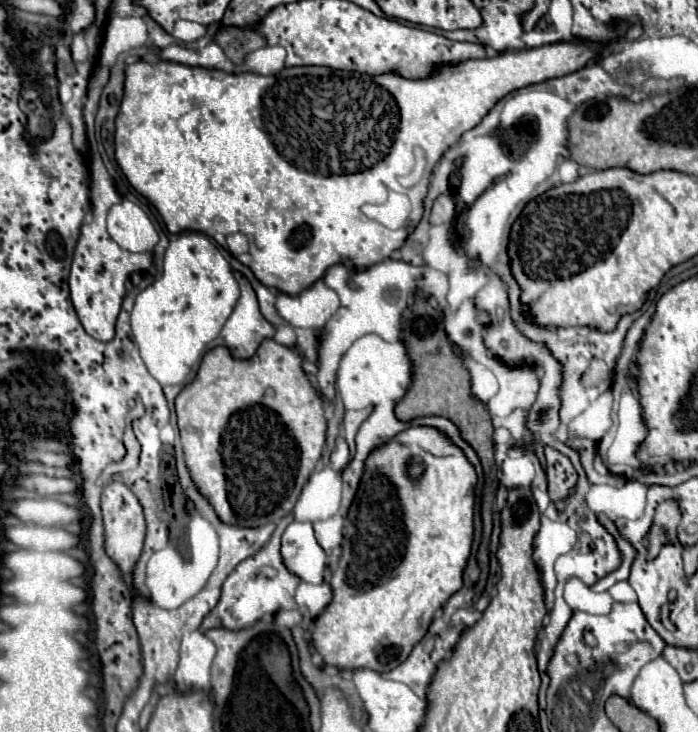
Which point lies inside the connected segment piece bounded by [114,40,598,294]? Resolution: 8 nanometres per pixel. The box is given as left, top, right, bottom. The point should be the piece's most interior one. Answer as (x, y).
(219, 152)

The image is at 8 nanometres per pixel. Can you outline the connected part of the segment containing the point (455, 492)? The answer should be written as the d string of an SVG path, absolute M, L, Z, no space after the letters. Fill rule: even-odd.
M410 426L402 432L398 432L386 444L382 444L382 446L378 446L370 452L370 456L366 458L360 488L358 488L358 492L352 500L352 506L350 506L350 512L348 512L348 518L346 518L340 564L338 564L338 568L332 574L332 580L330 580L330 586L334 590L334 598L328 604L328 608L316 618L316 628L312 632L312 644L324 656L326 664L336 666L340 670L344 670L344 668L372 668L376 672L388 672L388 670L400 666L408 658L412 648L428 632L428 628L432 624L432 618L434 618L434 612L438 608L442 608L448 602L448 598L462 588L462 582L464 582L462 574L466 570L466 564L468 564L468 558L470 558L470 552L472 552L472 542L474 542L474 504L476 504L474 488L476 488L476 482L478 482L476 468L468 462L464 450L458 448L450 440L450 436L446 436L444 432L440 432L434 426ZM412 460L422 464L422 468L424 468L424 472L418 478L412 478L408 474L408 466L410 466Z

